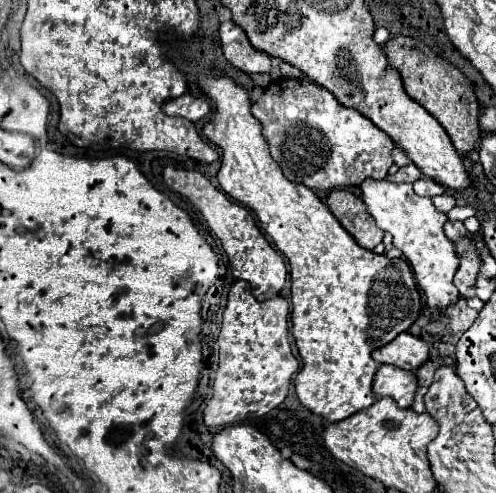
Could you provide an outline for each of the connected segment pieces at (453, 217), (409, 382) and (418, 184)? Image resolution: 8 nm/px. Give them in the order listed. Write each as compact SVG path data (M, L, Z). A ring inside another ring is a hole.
M469 205L453 207L453 209L447 213L449 221L465 221L467 217L473 217L473 215L475 215L475 209L473 209L473 207L469 207Z
M379 365L373 377L373 393L377 397L391 397L399 407L411 407L417 389L417 377L411 371L403 371L393 365Z
M429 177L417 179L417 181L413 183L413 189L415 189L417 195L425 195L425 197L433 197L433 195L445 193L445 189L443 189L439 183L435 183L433 179L429 179Z

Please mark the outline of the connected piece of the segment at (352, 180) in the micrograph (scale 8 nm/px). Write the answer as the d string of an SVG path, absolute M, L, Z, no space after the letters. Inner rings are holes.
M309 79L273 81L263 97L253 103L251 111L263 123L271 157L281 165L285 177L295 183L311 189L345 189L349 185L361 185L367 177L383 179L393 165L391 149L395 145L391 137Z

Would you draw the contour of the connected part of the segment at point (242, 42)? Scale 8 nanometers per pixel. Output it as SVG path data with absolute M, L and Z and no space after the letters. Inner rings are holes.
M225 21L221 25L221 43L227 61L239 67L245 73L269 73L273 69L271 57L259 49L255 49L245 31L233 21Z

